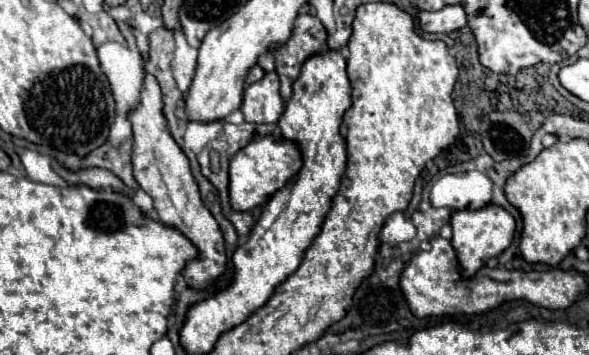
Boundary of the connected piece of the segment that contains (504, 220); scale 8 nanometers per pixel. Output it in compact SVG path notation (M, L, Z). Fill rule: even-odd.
M485 205L483 209L477 209L477 211L469 211L469 209L455 211L451 215L451 229L453 229L451 245L457 253L461 275L469 279L481 267L485 267L489 259L495 259L499 253L503 253L511 245L513 233L515 233L515 219L497 205Z

